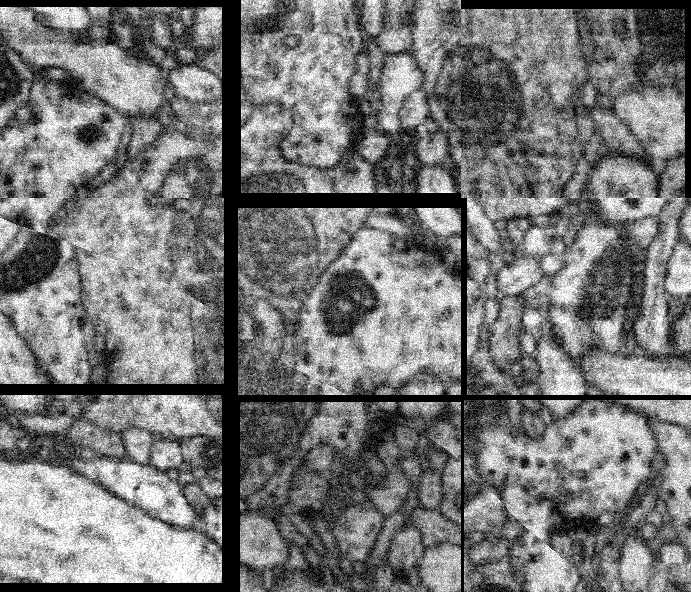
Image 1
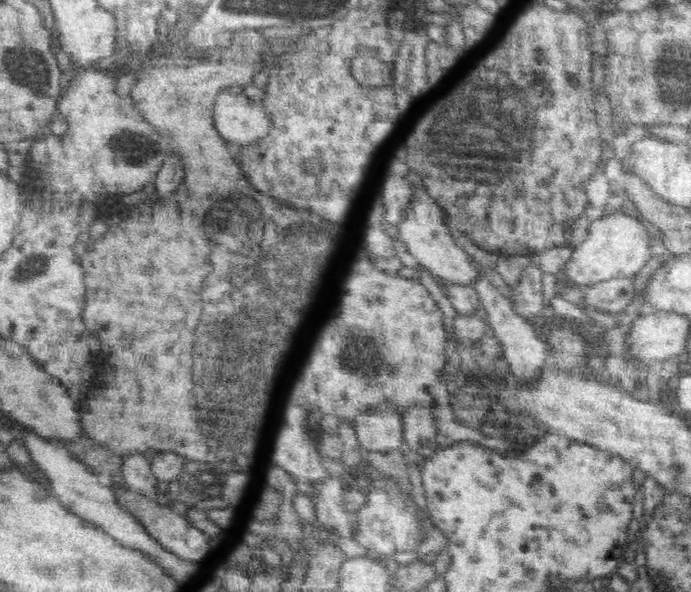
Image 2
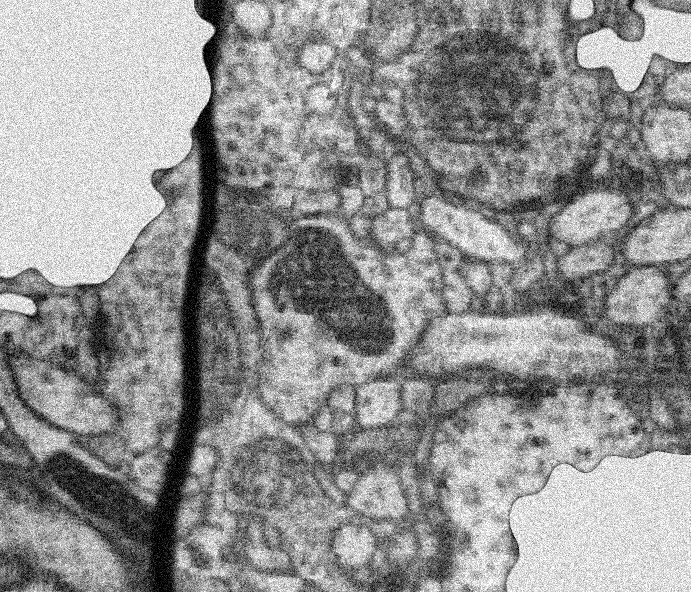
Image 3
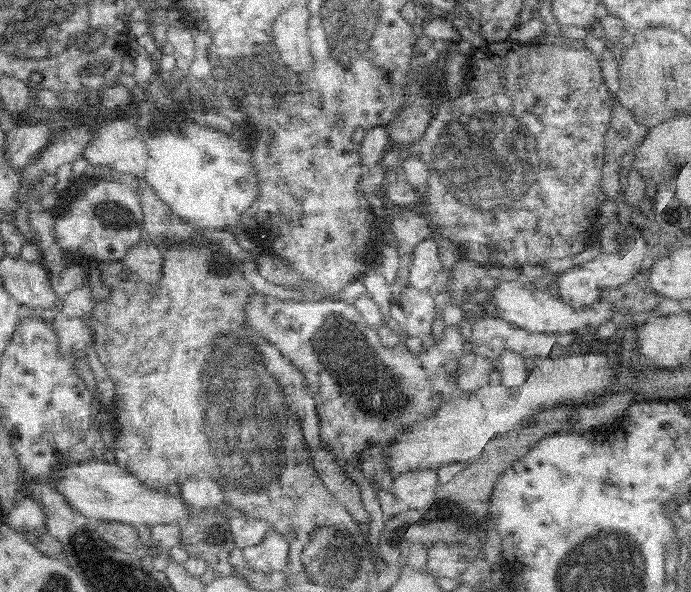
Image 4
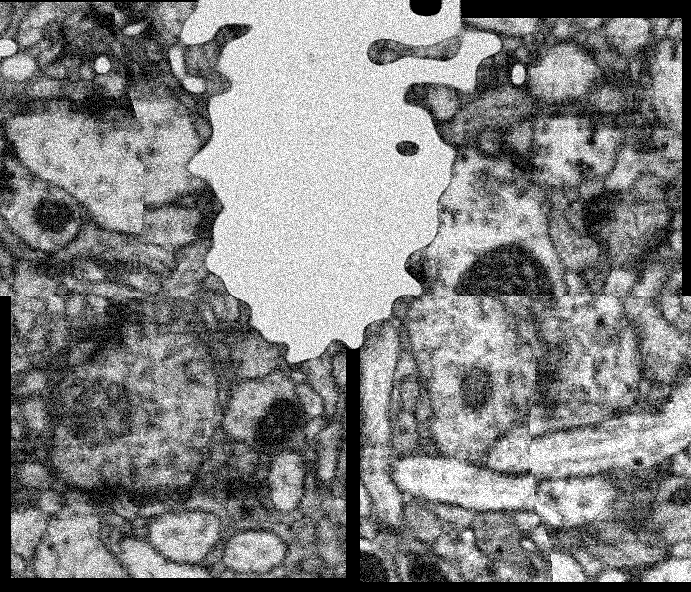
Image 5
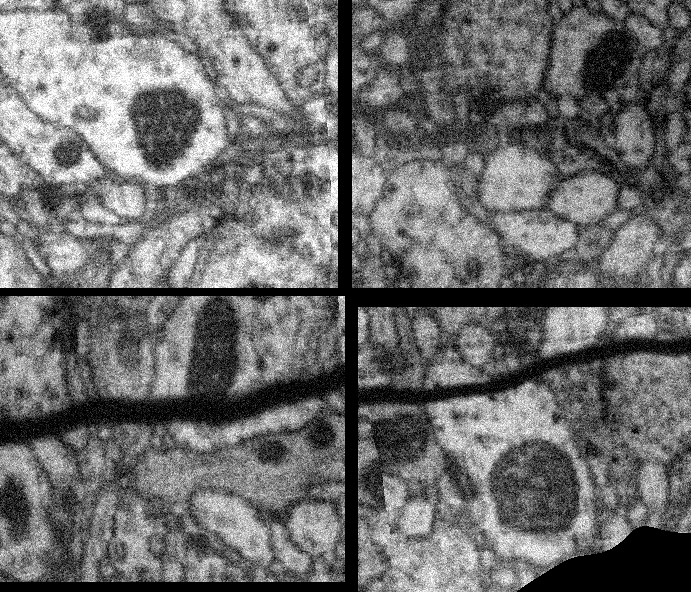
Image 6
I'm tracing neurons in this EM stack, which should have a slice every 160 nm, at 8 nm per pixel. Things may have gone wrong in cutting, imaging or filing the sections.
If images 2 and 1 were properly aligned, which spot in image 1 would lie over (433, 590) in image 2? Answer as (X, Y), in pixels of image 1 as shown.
(491, 575)

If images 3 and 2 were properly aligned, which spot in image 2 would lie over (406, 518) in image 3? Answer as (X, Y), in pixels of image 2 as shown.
(403, 563)

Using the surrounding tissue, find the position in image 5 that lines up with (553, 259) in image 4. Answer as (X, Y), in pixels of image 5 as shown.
(160, 506)

